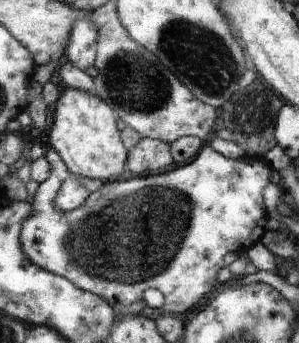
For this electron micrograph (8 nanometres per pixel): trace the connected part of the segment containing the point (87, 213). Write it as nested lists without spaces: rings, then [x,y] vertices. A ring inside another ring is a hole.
[[[210,145],[204,146],[198,151],[196,158],[185,166],[178,166],[178,168],[174,168],[174,170],[168,170],[168,172],[162,172],[161,174],[128,174],[127,178],[107,182],[99,190],[91,192],[83,205],[71,211],[63,211],[60,207],[55,205],[54,200],[59,190],[61,190],[64,181],[71,176],[69,168],[66,166],[61,155],[54,149],[48,151],[45,157],[51,164],[50,176],[44,180],[42,184],[39,184],[39,188],[32,199],[32,214],[26,219],[24,228],[20,231],[20,241],[24,244],[25,254],[29,257],[30,262],[37,264],[44,270],[67,278],[70,282],[74,283],[74,286],[106,299],[110,303],[110,306],[122,317],[132,313],[133,315],[144,315],[156,320],[162,315],[182,314],[182,312],[186,312],[186,310],[192,310],[192,308],[194,308],[208,292],[212,292],[212,288],[216,286],[216,274],[218,274],[218,270],[222,268],[222,258],[224,258],[228,252],[235,252],[236,254],[245,253],[253,244],[261,242],[261,238],[266,233],[268,214],[266,214],[266,210],[264,210],[264,202],[262,202],[262,194],[260,194],[260,192],[262,192],[262,188],[264,188],[268,182],[271,168],[268,168],[268,164],[266,164],[264,160],[260,160],[251,154],[244,154],[243,157],[239,159],[231,159],[215,151]],[[148,288],[156,288],[156,290],[160,290],[164,295],[165,302],[161,308],[153,309],[146,305],[143,294]]]

